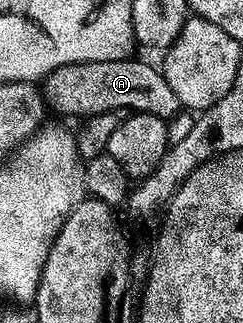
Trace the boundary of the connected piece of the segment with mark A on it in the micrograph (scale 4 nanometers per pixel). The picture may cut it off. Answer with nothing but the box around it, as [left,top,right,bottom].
[42,57,182,121]

